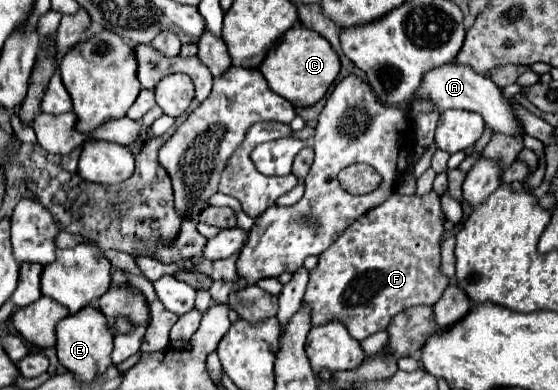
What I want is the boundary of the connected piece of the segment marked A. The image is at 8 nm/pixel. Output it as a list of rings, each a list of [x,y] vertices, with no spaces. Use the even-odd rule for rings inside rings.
[[[447,64],[447,66],[441,66],[441,68],[429,72],[429,76],[425,76],[425,84],[421,84],[421,88],[417,90],[417,96],[431,98],[433,104],[437,104],[437,110],[441,110],[441,112],[447,108],[461,108],[461,110],[477,112],[483,116],[485,126],[497,134],[505,134],[511,138],[525,136],[525,130],[523,130],[521,122],[517,120],[513,106],[505,100],[501,90],[493,84],[491,78],[475,74],[469,66]]]

